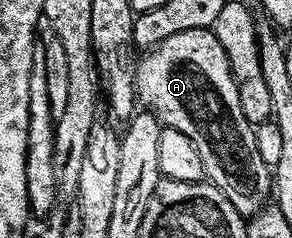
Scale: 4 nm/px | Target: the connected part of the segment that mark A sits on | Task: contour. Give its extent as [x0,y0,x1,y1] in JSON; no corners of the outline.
[135,27,273,217]

